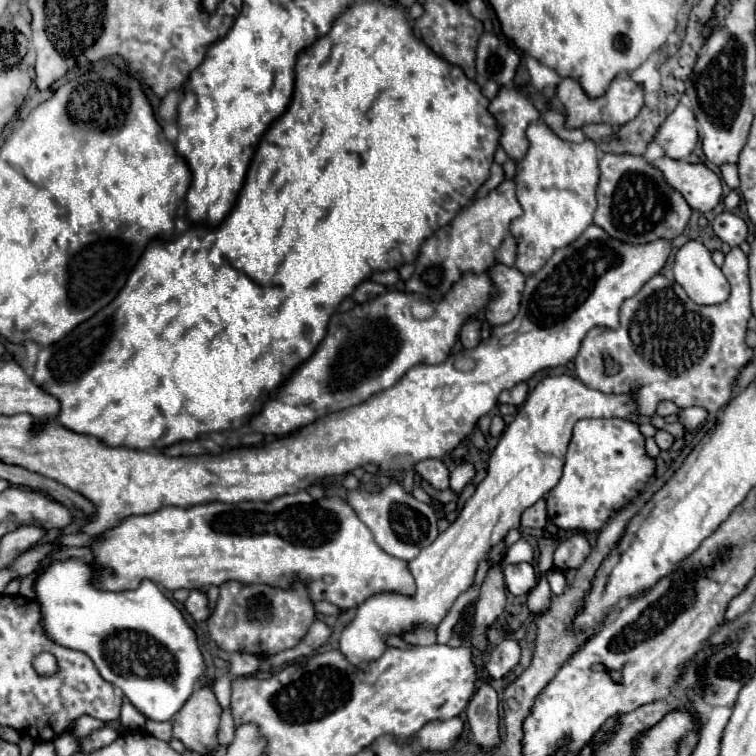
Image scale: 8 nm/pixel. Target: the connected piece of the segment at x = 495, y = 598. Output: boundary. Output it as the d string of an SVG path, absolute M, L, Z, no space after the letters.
M503 541L495 545L489 555L493 559L493 567L487 571L487 577L481 585L481 595L477 599L477 609L475 609L475 621L469 633L471 645L481 653L487 649L489 627L497 621L497 617L505 609L505 581L503 581L503 571L499 569L501 549L503 549Z

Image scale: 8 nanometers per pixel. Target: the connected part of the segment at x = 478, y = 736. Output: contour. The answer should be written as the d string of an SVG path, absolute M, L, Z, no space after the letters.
M483 673L483 679L473 693L469 707L467 707L467 717L469 725L475 737L475 743L481 745L483 749L497 747L501 743L499 739L499 713L497 713L497 693L489 685L487 675Z

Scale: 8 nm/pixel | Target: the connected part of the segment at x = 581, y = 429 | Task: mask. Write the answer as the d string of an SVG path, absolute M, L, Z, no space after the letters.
M581 419L567 447L563 475L547 493L547 513L565 531L597 531L613 509L635 499L653 475L655 459L645 453L645 437L629 419Z

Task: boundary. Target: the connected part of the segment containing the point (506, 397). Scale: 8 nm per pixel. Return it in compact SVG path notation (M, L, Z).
M519 383L515 385L513 389L507 389L499 395L499 403L509 403L509 405L515 405L519 407L527 397L527 383Z

